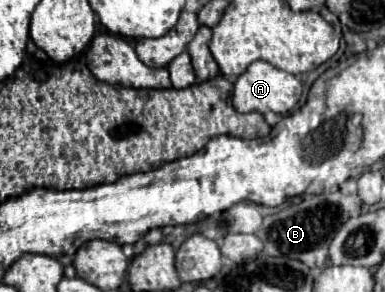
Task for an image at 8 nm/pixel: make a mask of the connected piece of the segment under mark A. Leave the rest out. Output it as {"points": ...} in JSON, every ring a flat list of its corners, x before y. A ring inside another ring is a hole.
{"points":[[255,61,247,67,247,71,243,75,239,75,239,79,235,81,235,87,233,87,233,107,239,111,239,113,251,113,251,111,257,111,257,113,265,113,265,111,275,111,275,113,289,113,299,97,301,97,301,83,295,79,295,75,287,73,287,71,281,71,277,67,273,67,271,63,267,61]]}

